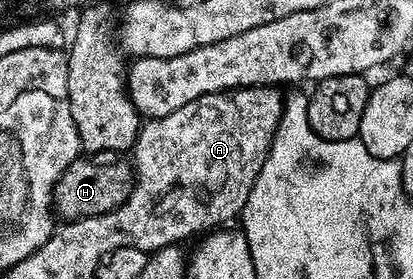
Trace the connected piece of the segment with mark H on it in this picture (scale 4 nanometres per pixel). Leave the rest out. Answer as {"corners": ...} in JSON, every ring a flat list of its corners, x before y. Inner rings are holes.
{"corners":[[81,156,62,172,52,193,52,209,64,222,102,216,117,210,130,196,134,185,134,167,124,156]]}

